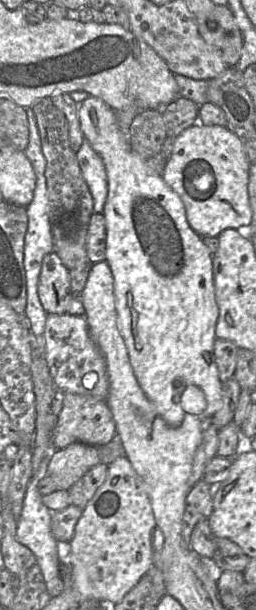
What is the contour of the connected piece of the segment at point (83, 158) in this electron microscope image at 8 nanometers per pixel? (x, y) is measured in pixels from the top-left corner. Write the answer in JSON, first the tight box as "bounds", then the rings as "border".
{"bounds":[76,139,108,213],"border":[[[84,139],[76,152],[76,157],[84,180],[93,198],[94,212],[103,213],[108,196],[108,181],[101,156]]]}

